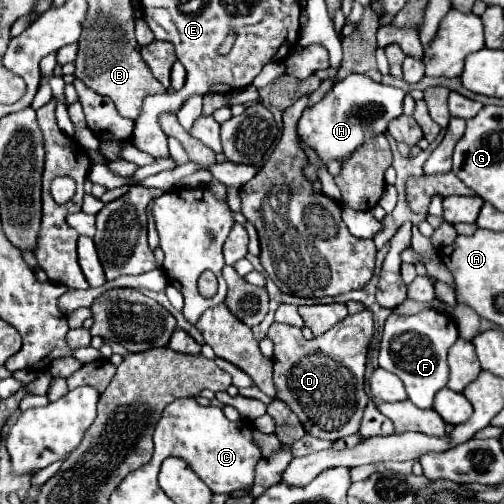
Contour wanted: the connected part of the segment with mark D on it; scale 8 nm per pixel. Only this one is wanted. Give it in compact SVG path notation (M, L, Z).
M364 309L358 315L348 315L324 335L312 337L312 341L306 341L298 327L272 323L268 339L274 343L272 361L276 397L286 401L312 437L336 441L358 433L368 403L364 393L364 369L372 333L374 321L370 309Z

